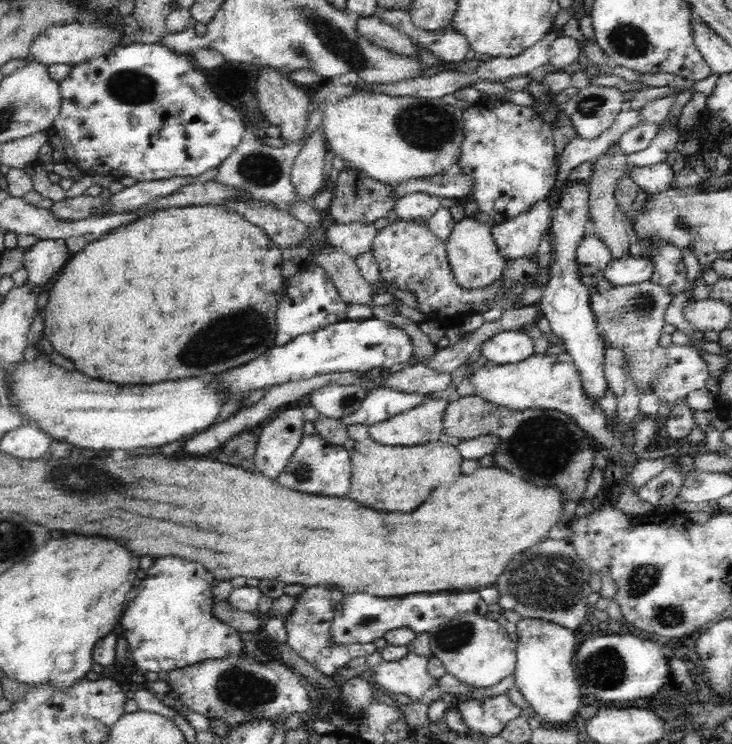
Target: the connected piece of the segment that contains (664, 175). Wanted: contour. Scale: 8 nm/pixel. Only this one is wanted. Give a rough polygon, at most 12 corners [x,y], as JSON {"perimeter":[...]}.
{"perimeter":[[666,162],[629,167],[628,175],[640,191],[668,190],[674,180]]}

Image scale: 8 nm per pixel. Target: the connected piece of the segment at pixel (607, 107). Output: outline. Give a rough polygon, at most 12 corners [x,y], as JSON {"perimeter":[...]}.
{"perimeter":[[588,86],[564,102],[577,136],[598,138],[624,93]]}

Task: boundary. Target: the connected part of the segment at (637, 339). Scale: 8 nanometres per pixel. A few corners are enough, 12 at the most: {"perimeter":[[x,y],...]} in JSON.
{"perimeter":[[648,280],[590,290],[606,346],[640,396],[704,389],[698,349],[659,343],[676,294]]}

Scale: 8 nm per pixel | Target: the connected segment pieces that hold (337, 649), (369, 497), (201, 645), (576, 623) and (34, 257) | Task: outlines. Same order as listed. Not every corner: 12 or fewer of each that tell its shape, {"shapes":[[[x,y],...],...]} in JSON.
{"shapes":[[[314,586],[292,612],[264,618],[262,633],[286,643],[325,676],[374,643],[331,644],[331,590]],[[456,442],[351,451],[348,498],[412,512],[432,488],[456,480]],[[158,558],[117,633],[142,672],[248,651],[199,563]],[[569,541],[516,554],[502,609],[576,632],[591,569]],[[40,239],[24,254],[29,283],[40,289],[70,256],[66,241]]]}

